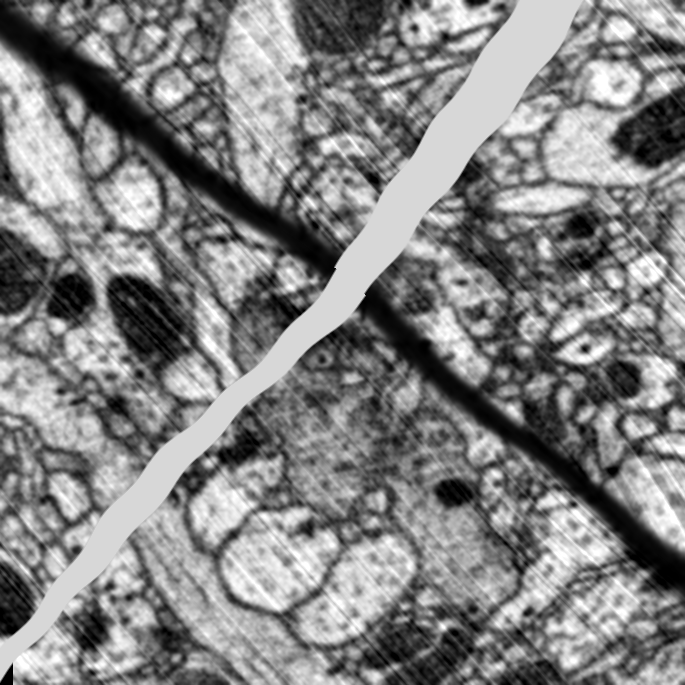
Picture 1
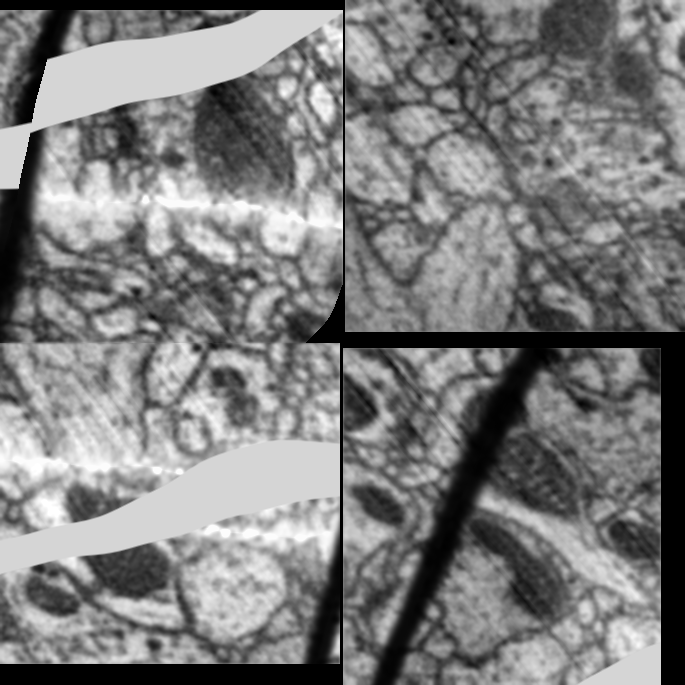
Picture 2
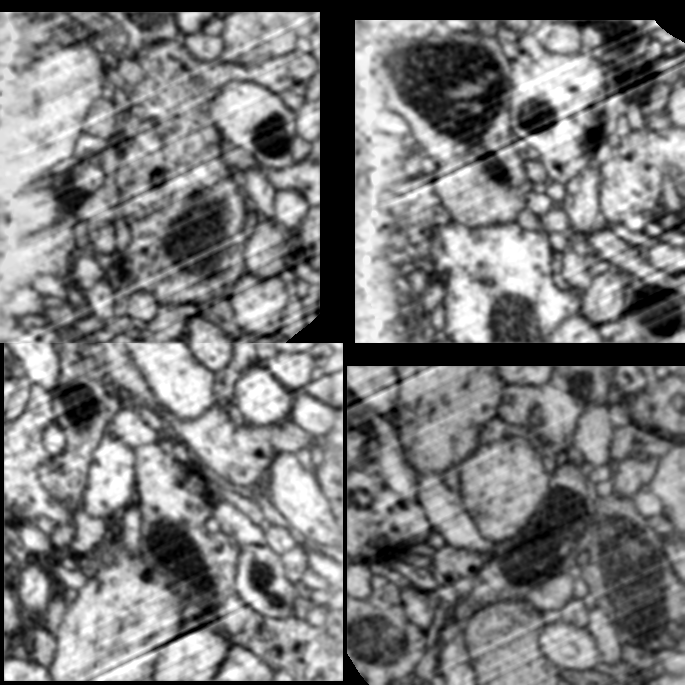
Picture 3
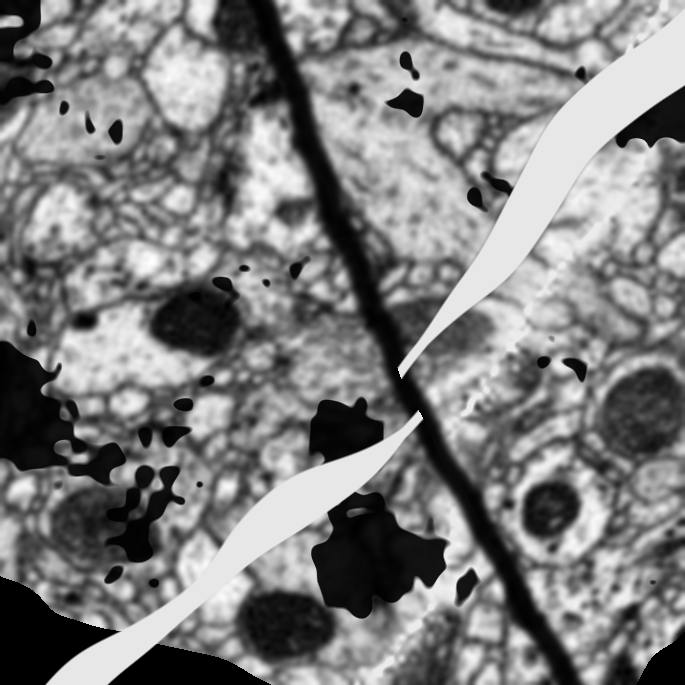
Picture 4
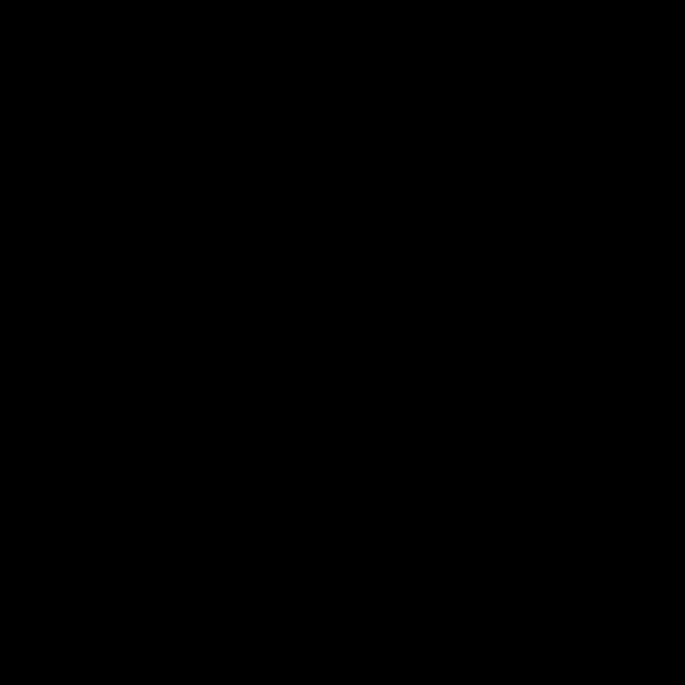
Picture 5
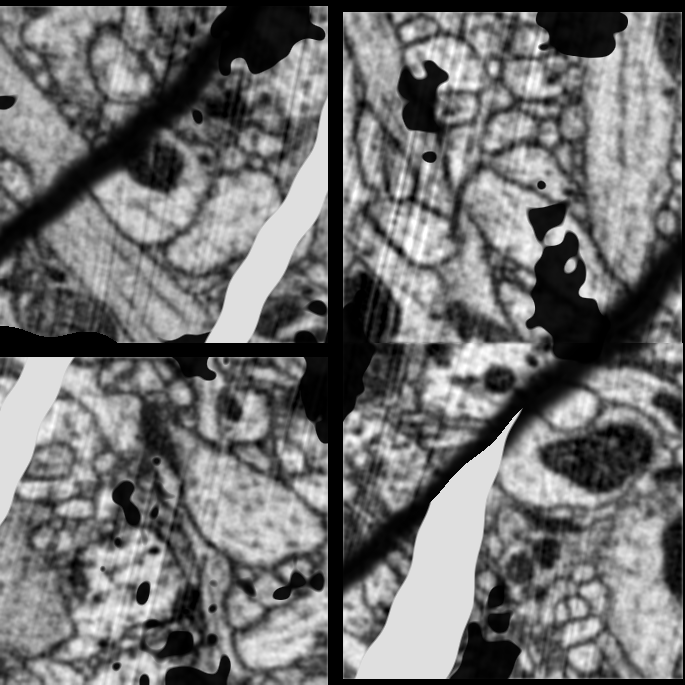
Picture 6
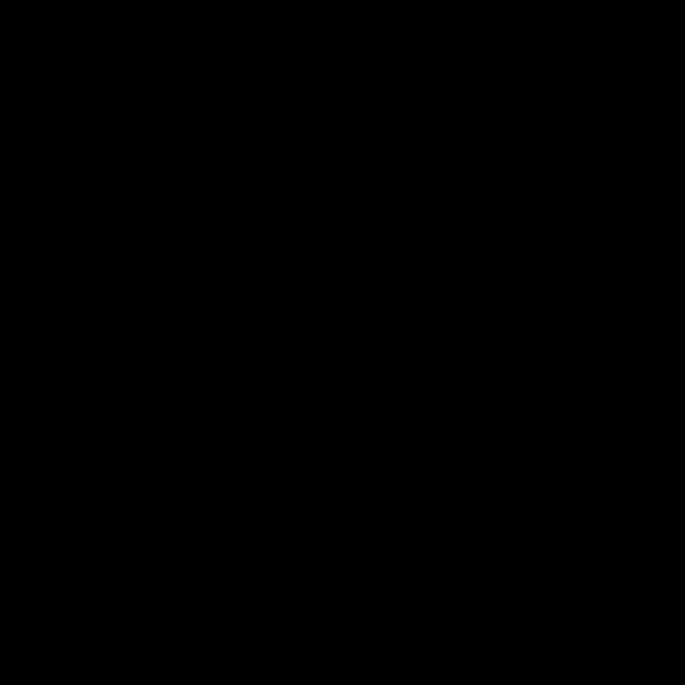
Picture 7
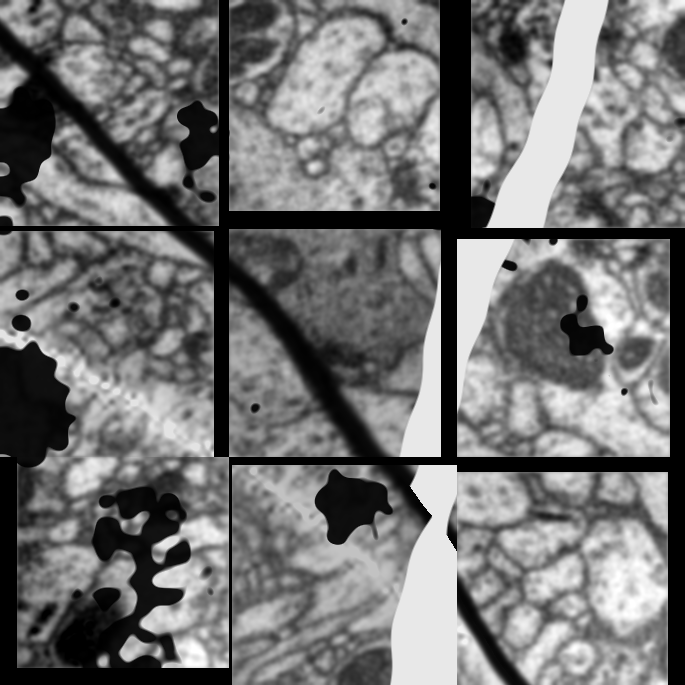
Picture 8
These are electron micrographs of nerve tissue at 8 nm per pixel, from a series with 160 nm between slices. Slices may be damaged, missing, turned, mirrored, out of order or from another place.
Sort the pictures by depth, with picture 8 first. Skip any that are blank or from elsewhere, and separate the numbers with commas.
8, 1, 6, 4, 2, 3

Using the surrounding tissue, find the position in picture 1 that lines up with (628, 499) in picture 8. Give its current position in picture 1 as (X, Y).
(95, 146)

